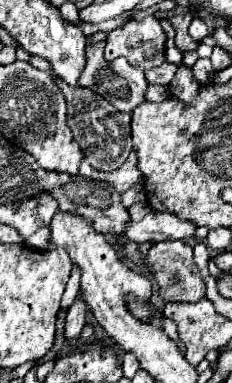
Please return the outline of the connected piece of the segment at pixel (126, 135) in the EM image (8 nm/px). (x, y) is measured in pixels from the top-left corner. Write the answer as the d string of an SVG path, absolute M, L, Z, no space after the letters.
M56 79L56 85L64 91L68 101L68 125L76 143L80 145L84 157L96 171L116 171L132 151L132 133L130 133L130 113L120 113L112 103L102 95L96 95L84 87L68 87L64 81Z

